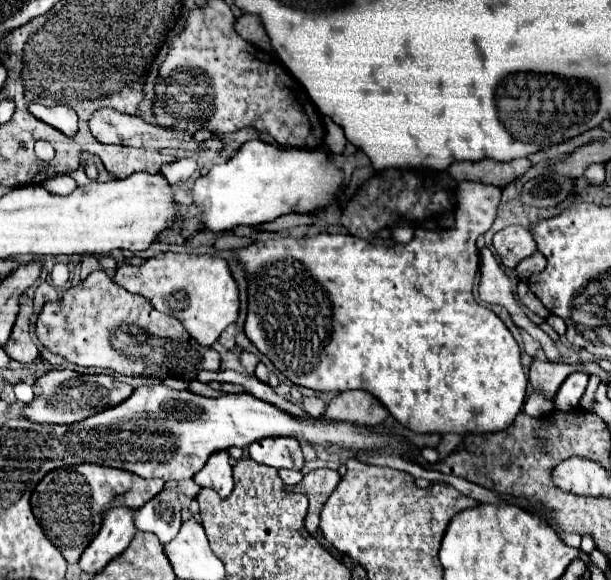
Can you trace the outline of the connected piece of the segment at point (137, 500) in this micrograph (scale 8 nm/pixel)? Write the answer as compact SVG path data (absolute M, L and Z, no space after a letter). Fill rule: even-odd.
M81 463L81 465L49 471L37 483L31 495L31 509L37 523L49 537L49 541L63 553L65 561L77 563L81 553L97 535L103 513L107 509L121 507L121 505L139 509L141 505L151 501L151 497L155 497L163 487L165 481L159 479L143 479L129 471L103 467L95 463Z

